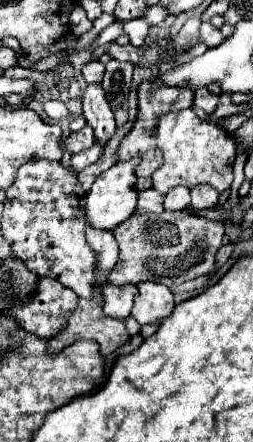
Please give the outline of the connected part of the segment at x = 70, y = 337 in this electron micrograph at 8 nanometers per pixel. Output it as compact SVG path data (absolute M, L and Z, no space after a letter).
M97 287L93 289L91 299L79 297L77 309L69 315L69 323L61 329L61 333L57 333L57 337L47 339L49 353L57 353L81 339L97 341L101 355L109 355L129 341L125 319L109 319L109 315L103 313L103 301Z

